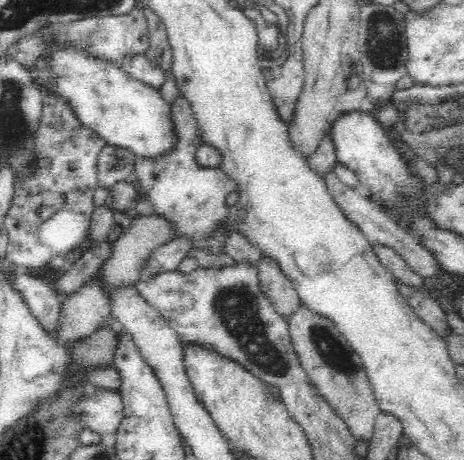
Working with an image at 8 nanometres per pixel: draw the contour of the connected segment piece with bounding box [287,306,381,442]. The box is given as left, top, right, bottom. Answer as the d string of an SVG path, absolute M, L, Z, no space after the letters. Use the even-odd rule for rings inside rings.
M305 306L287 321L301 365L315 391L342 418L356 440L369 442L375 429L376 415L381 410L360 356L337 326L327 318L310 312Z

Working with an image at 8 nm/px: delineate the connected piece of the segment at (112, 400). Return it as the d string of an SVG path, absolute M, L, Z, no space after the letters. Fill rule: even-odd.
M102 389L78 406L88 428L102 434L116 433L123 417L123 404L118 392Z

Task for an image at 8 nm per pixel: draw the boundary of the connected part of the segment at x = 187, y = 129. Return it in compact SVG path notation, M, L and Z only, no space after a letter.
M179 95L171 105L178 131L178 150L162 160L136 157L132 168L145 194L149 196L146 198L154 204L157 215L166 221L175 239L186 240L194 252L224 256L227 254L226 244L233 232L230 209L226 205L226 196L233 190L233 184L217 166L196 166L193 156L200 134L191 104Z

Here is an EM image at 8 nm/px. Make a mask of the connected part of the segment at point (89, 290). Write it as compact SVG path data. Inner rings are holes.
M86 285L78 293L62 301L62 334L68 342L92 332L95 328L106 327L104 316L110 314L109 302L104 293Z

